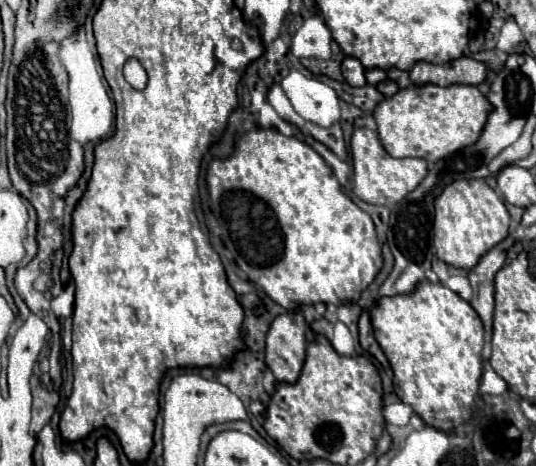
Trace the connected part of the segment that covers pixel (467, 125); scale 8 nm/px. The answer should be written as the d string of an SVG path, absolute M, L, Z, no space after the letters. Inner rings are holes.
M411 85L381 101L373 117L379 127L379 139L391 157L421 157L427 161L439 161L477 143L491 109L493 107L487 97L473 85Z

